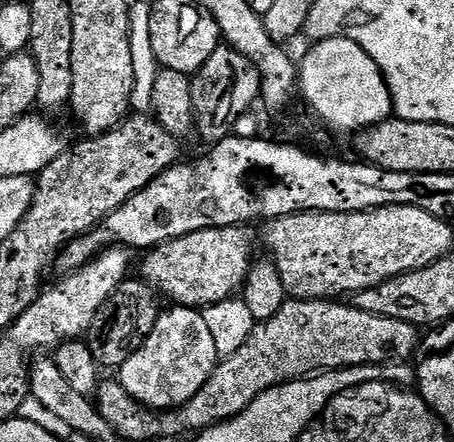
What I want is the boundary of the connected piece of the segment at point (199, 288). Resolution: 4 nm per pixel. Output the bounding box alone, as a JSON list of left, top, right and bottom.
[140,226,253,309]

